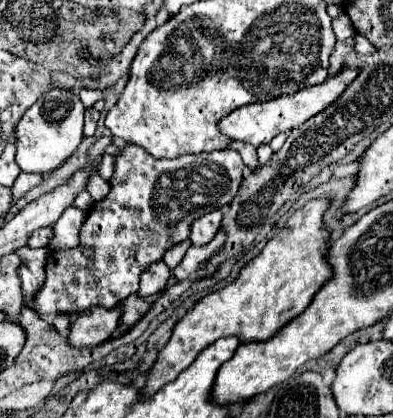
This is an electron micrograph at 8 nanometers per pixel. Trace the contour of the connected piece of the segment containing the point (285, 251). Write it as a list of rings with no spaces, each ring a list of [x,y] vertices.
[[[323,197],[323,199],[313,199],[309,203],[305,203],[301,209],[297,209],[289,221],[285,223],[285,227],[281,229],[279,235],[275,235],[273,239],[267,241],[267,245],[263,247],[263,251],[259,253],[259,257],[255,257],[251,263],[247,263],[239,277],[223,287],[221,291],[215,291],[211,295],[207,295],[205,299],[201,299],[173,329],[173,337],[171,341],[165,345],[165,349],[159,353],[157,363],[153,365],[153,369],[149,371],[147,377],[147,385],[143,389],[145,395],[155,395],[155,391],[159,391],[165,383],[171,383],[173,379],[177,379],[177,375],[181,371],[185,371],[195,359],[197,355],[209,347],[213,341],[217,341],[219,337],[229,337],[229,335],[237,335],[243,343],[247,341],[267,341],[271,339],[287,321],[295,319],[297,315],[301,315],[313,301],[313,295],[333,277],[333,267],[329,263],[329,241],[331,241],[331,231],[327,229],[323,217],[325,211],[329,209],[331,199]]]

